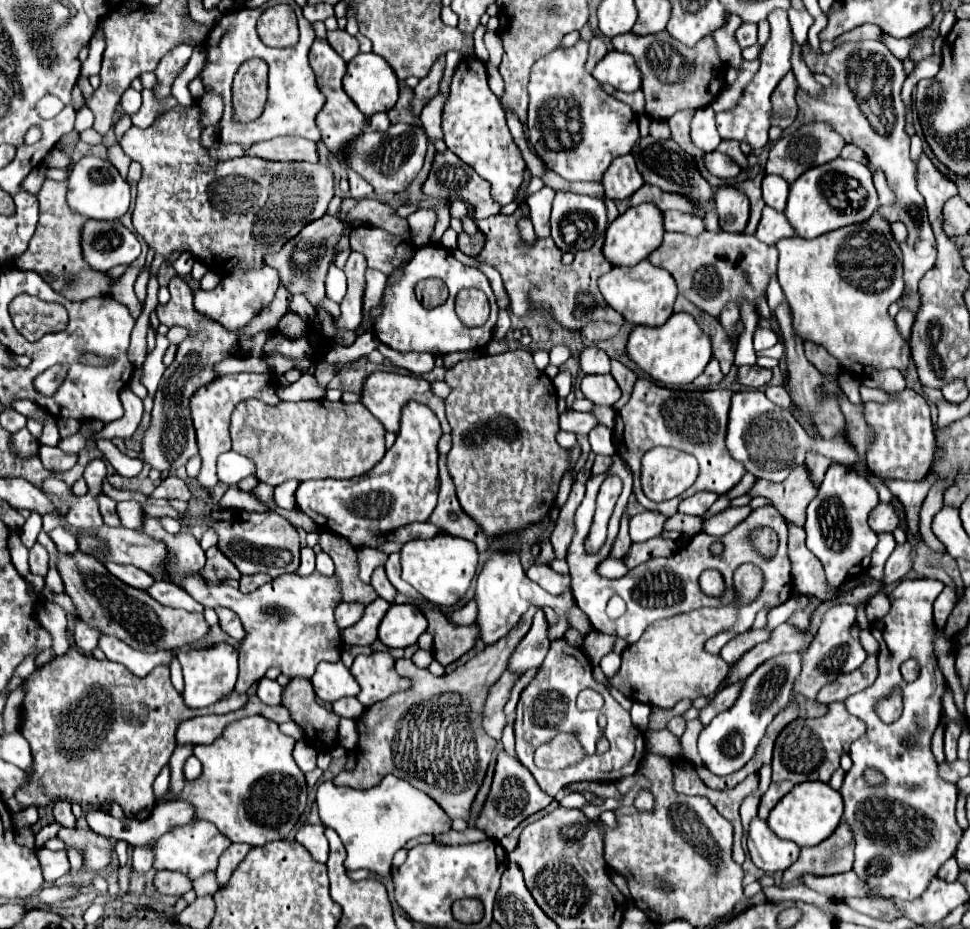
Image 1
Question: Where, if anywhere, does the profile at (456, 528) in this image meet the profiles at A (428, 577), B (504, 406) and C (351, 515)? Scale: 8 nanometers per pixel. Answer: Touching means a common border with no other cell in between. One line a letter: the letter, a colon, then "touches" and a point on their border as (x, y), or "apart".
A: touches (463, 538)
B: touches (460, 504)
C: touches (438, 489)

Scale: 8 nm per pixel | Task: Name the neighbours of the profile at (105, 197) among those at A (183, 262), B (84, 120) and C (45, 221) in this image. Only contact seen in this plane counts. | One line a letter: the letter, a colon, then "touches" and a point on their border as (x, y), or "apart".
A: apart
B: apart
C: touches (69, 205)

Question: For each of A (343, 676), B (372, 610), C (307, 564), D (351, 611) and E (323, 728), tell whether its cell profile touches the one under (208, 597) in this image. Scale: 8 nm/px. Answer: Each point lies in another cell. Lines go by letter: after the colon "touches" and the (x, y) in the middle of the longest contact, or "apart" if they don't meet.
A: touches (320, 662)
B: touches (341, 638)
C: touches (304, 575)
D: touches (335, 617)
E: touches (300, 676)

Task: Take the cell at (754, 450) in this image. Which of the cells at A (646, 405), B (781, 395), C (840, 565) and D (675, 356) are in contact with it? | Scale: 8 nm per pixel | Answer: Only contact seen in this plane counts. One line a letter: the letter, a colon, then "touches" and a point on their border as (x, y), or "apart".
A: touches (725, 438)
B: touches (773, 401)
C: touches (839, 462)
D: apart

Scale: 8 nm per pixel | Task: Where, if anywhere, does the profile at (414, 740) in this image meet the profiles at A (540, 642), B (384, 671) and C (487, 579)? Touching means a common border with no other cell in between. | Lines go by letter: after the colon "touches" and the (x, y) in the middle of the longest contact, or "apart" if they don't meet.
A: touches (522, 638)
B: touches (396, 692)
C: touches (513, 625)

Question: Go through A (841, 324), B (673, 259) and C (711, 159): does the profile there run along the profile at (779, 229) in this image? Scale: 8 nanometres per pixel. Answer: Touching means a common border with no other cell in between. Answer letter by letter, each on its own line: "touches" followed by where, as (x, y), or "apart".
A: touches (784, 238)
B: touches (763, 242)
C: apart

